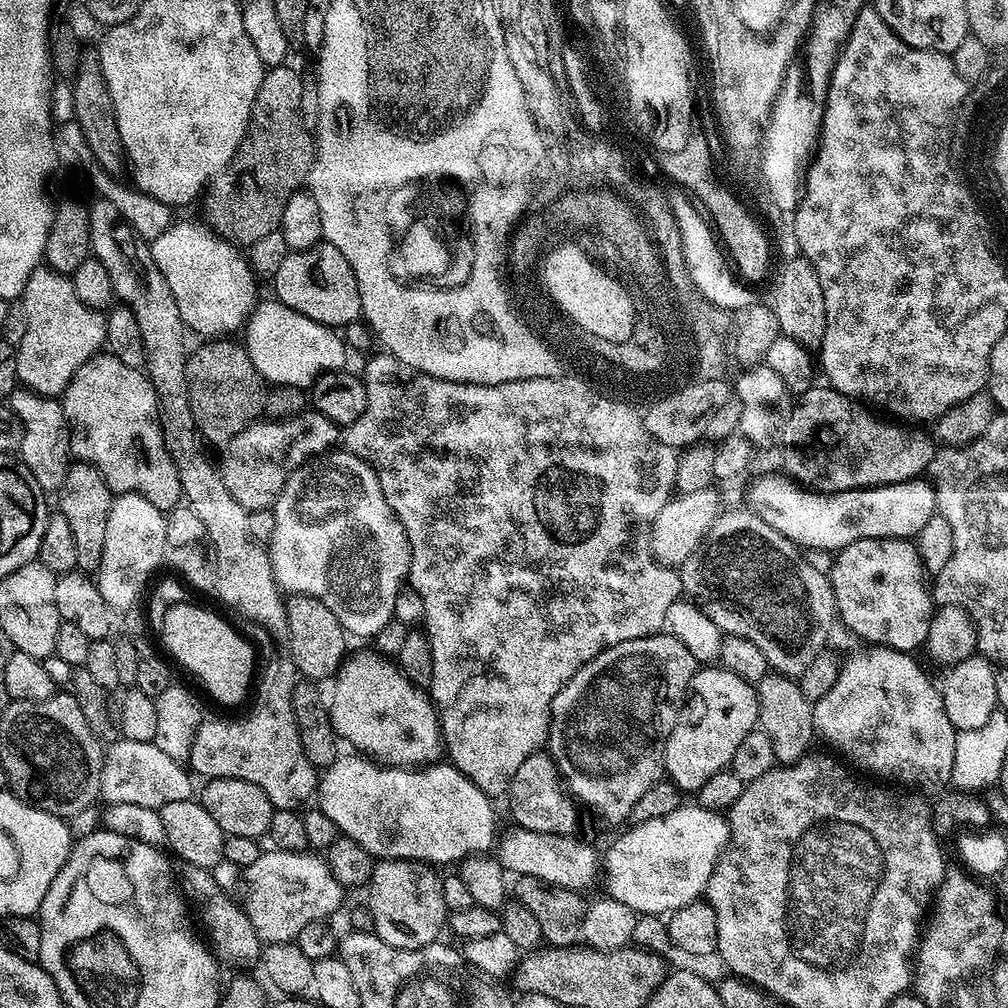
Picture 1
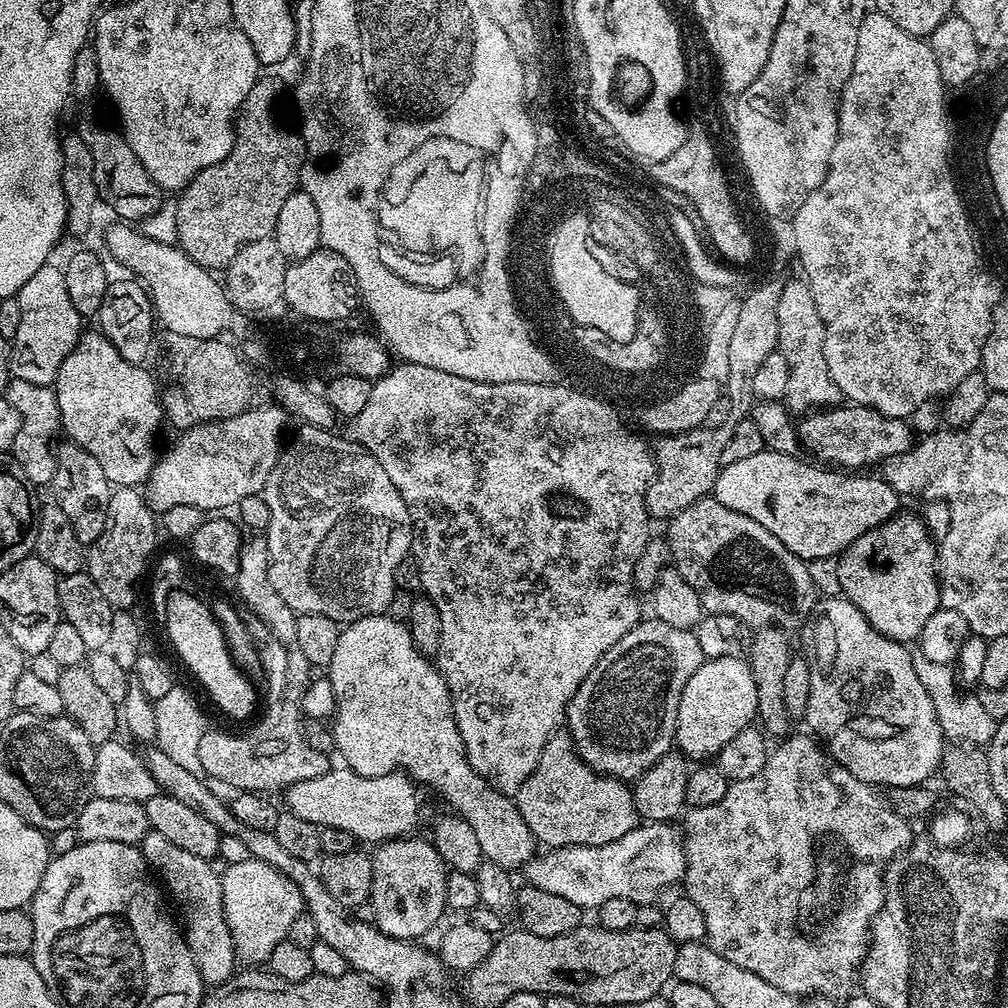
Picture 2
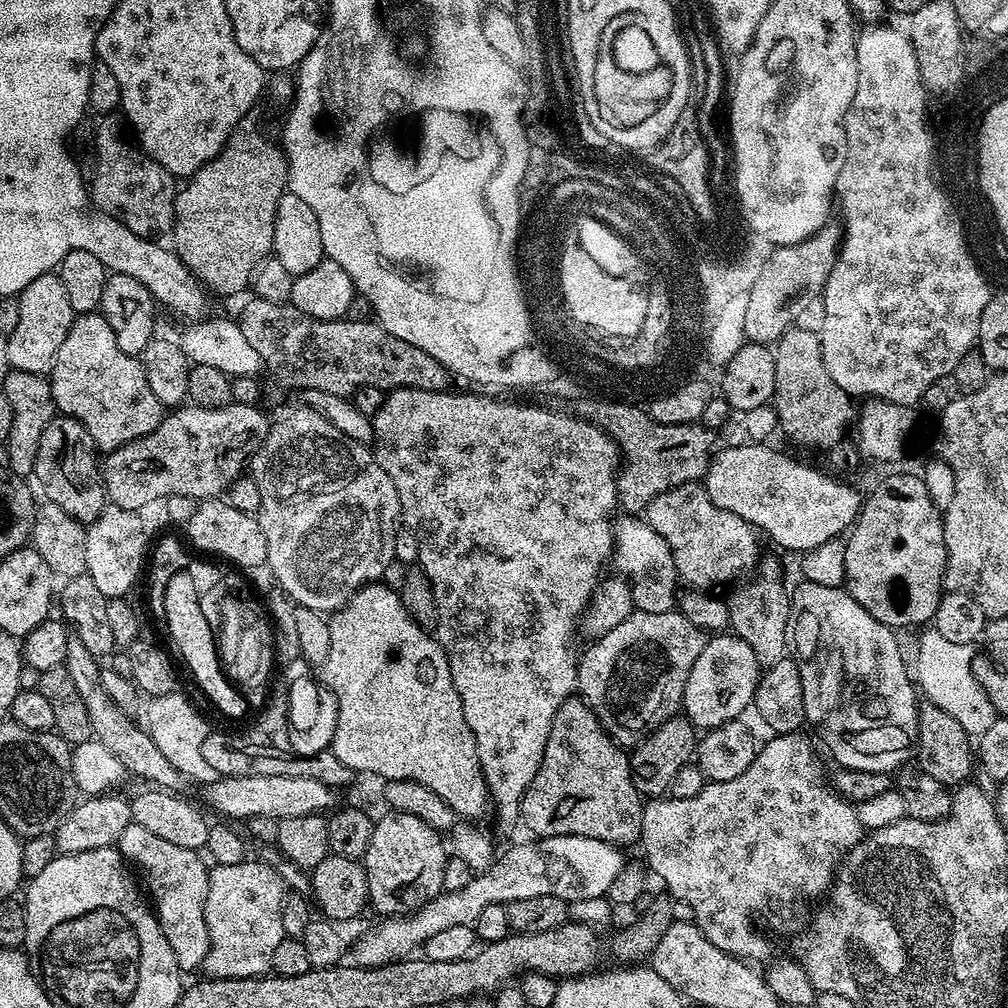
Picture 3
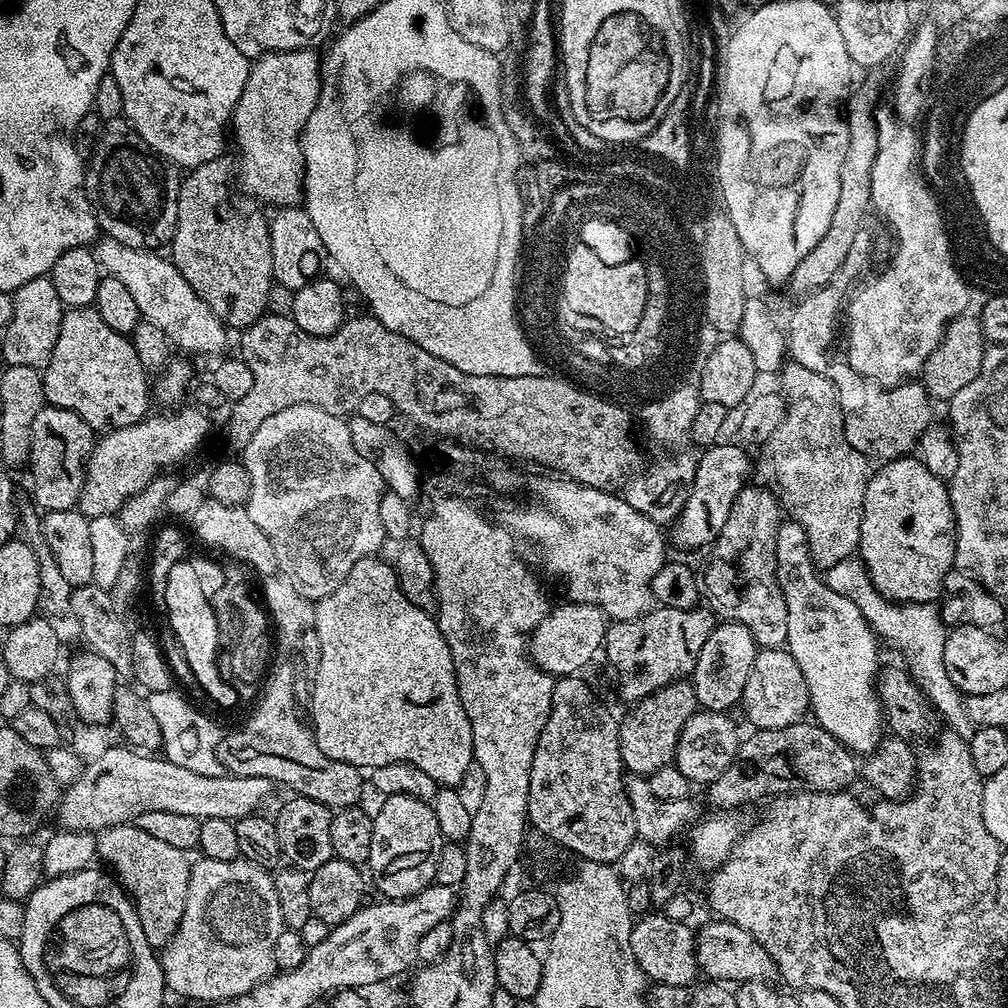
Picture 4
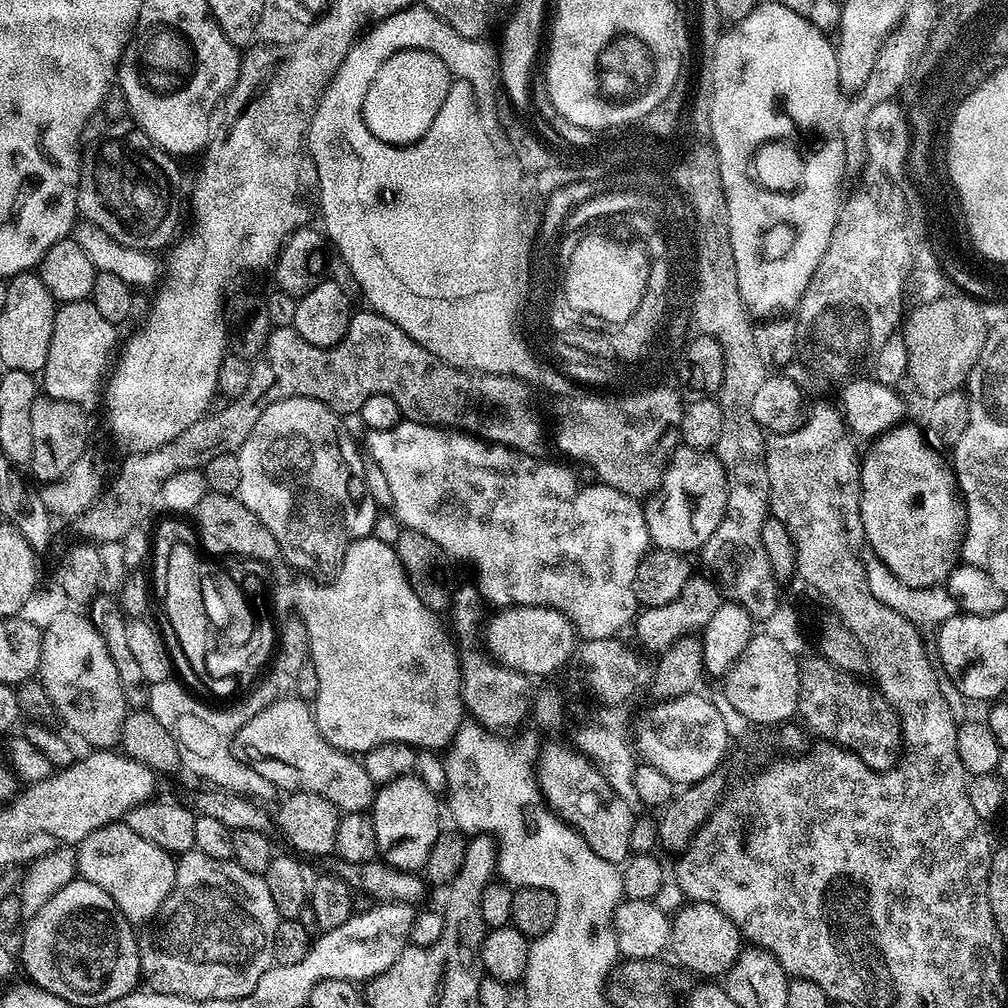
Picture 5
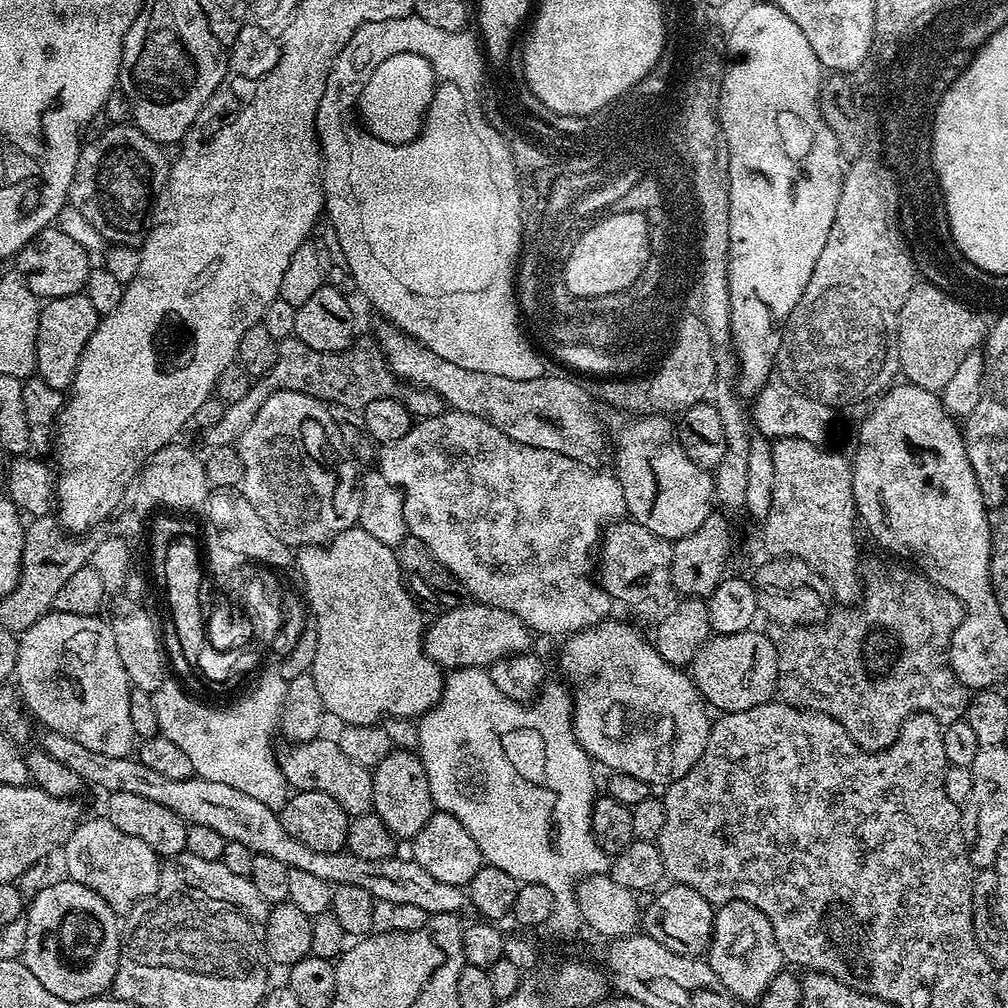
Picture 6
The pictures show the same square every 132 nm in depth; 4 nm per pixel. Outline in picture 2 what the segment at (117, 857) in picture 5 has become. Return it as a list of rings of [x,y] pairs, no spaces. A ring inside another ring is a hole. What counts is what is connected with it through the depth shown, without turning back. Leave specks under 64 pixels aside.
[[[149,830],[140,840],[138,847],[149,869],[158,877],[166,892],[168,887],[169,894],[180,907],[179,919],[182,921],[184,941],[188,943],[190,954],[205,985],[215,986],[231,980],[238,968],[238,957],[236,947],[232,945],[228,923],[224,920],[220,876],[211,870],[209,861],[174,846],[174,842],[169,842],[163,834]]]

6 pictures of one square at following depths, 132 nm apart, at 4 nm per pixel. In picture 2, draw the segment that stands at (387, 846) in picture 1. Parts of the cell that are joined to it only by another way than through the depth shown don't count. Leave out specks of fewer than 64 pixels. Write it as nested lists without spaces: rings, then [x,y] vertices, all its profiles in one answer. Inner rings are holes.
[[[347,766],[329,767],[326,774],[318,778],[306,778],[306,782],[294,782],[288,788],[283,789],[283,807],[289,812],[298,814],[298,818],[306,818],[306,822],[319,824],[321,828],[337,828],[346,830],[357,841],[376,840],[399,840],[407,837],[416,828],[420,820],[420,792],[415,780],[397,770],[388,776],[360,776]]]

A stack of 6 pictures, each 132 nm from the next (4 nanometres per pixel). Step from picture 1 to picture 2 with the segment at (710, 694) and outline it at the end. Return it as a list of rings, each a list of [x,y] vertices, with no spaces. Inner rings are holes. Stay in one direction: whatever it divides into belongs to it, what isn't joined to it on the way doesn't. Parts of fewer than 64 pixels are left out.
[[[722,656],[705,659],[704,665],[692,675],[680,695],[676,719],[675,747],[692,762],[708,762],[720,753],[720,748],[743,728],[757,719],[758,690],[754,690],[754,674],[748,669],[747,659],[740,656]]]

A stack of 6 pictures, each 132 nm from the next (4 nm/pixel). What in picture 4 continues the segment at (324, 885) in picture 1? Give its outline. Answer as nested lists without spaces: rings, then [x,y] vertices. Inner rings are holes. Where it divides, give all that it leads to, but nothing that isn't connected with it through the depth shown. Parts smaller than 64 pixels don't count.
[[[203,858],[197,859],[192,865],[190,886],[186,890],[186,906],[182,910],[182,922],[176,927],[175,934],[172,935],[170,942],[158,956],[164,971],[164,983],[171,991],[173,988],[178,995],[185,996],[188,1000],[213,1000],[213,1002],[233,1000],[235,996],[246,994],[251,988],[258,986],[277,971],[277,966],[274,962],[274,942],[278,942],[278,934],[282,934],[285,930],[284,923],[282,922],[282,910],[278,910],[276,882],[273,873],[269,869],[243,858],[231,860],[230,862],[218,862],[217,860],[205,860]]]

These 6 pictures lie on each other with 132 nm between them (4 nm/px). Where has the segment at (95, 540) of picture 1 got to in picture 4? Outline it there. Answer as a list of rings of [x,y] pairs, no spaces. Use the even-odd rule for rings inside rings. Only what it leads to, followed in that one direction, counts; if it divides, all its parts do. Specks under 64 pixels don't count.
[[[45,406],[34,418],[34,430],[30,434],[30,458],[27,467],[32,468],[32,496],[37,509],[57,512],[76,508],[84,485],[84,466],[92,453],[94,433],[92,427],[74,410]]]

